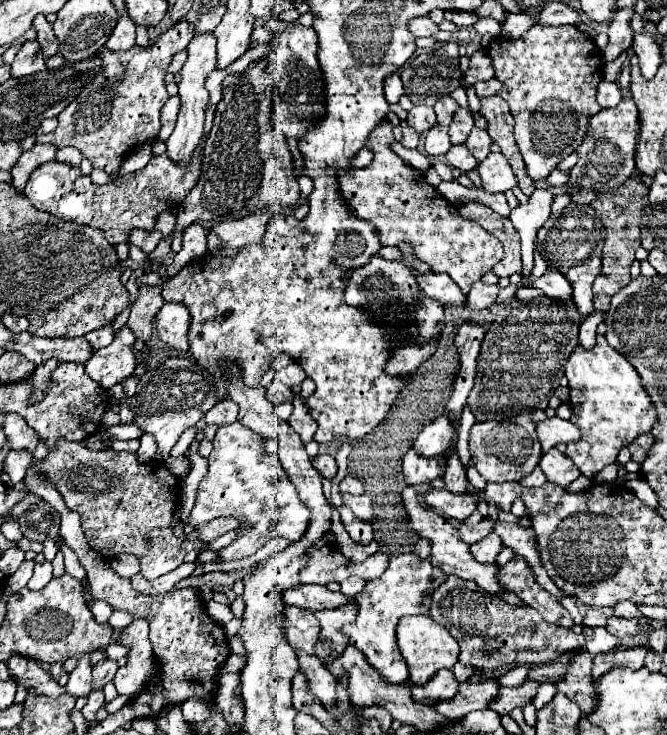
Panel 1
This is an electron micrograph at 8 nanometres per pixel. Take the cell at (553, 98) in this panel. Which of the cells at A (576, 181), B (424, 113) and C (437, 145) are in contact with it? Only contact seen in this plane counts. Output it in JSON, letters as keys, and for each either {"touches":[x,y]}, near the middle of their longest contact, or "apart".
{"A":{"touches":[587,128]},"B":"apart","C":"apart"}

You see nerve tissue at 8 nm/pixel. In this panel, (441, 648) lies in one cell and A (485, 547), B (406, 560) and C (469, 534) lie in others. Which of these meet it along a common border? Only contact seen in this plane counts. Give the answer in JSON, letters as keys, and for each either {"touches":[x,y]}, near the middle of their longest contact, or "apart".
{"A":"apart","B":{"touches":[397,642]},"C":"apart"}

